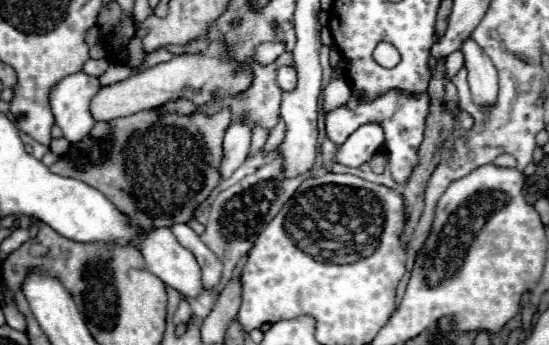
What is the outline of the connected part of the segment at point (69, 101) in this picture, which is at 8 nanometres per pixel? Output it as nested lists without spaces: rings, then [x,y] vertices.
[[[74,73],[58,81],[50,89],[50,109],[54,113],[56,125],[62,129],[70,143],[82,141],[94,125],[90,115],[90,99],[100,91],[98,77],[86,73]]]

